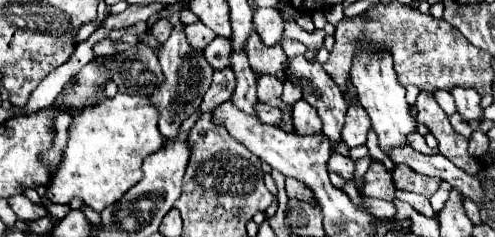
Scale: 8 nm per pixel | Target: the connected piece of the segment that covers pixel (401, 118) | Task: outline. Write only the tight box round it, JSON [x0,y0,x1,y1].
[350,48,416,154]

